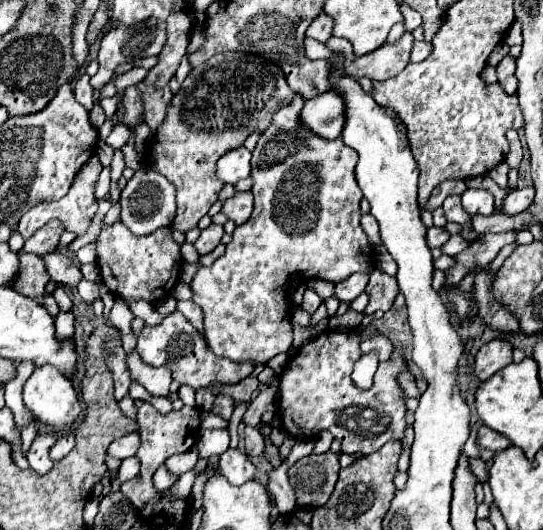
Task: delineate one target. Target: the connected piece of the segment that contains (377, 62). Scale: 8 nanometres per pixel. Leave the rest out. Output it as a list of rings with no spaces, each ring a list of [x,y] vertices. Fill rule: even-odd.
[[[406,32],[394,46],[392,46],[392,44],[384,44],[384,46],[380,46],[378,50],[374,50],[374,52],[370,52],[370,54],[366,54],[366,56],[358,56],[358,58],[356,58],[353,54],[351,43],[348,40],[344,38],[336,39],[338,45],[340,45],[340,50],[337,51],[337,48],[333,48],[331,46],[331,41],[330,50],[332,52],[342,52],[342,54],[344,54],[344,58],[346,59],[344,60],[344,72],[352,74],[352,78],[356,78],[356,80],[362,78],[362,76],[368,76],[370,80],[388,80],[388,78],[396,76],[396,74],[408,64],[408,60],[410,60],[410,50],[412,50],[412,42],[414,42],[412,34]]]

